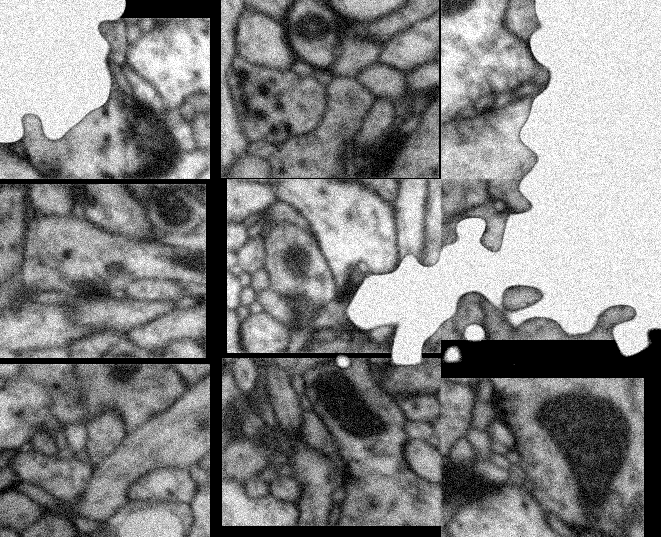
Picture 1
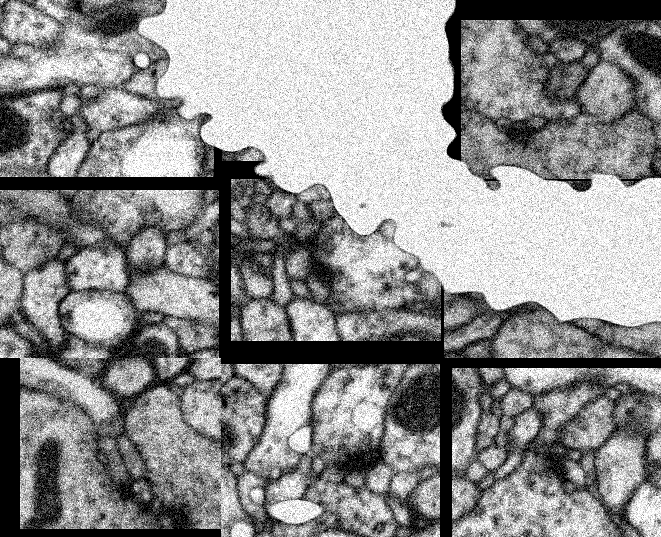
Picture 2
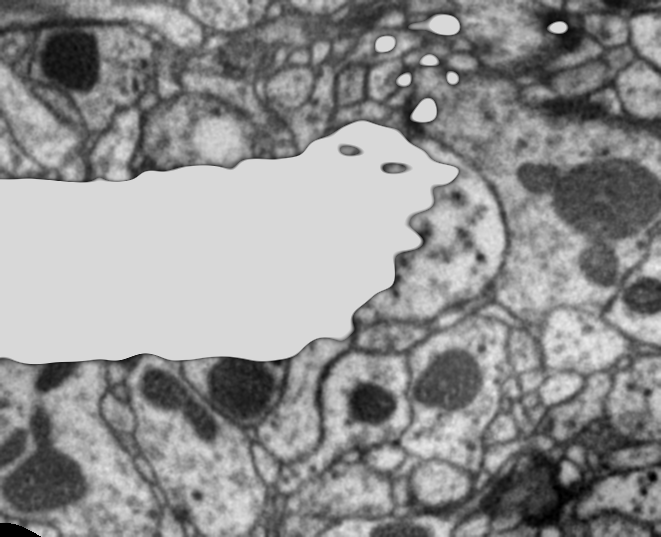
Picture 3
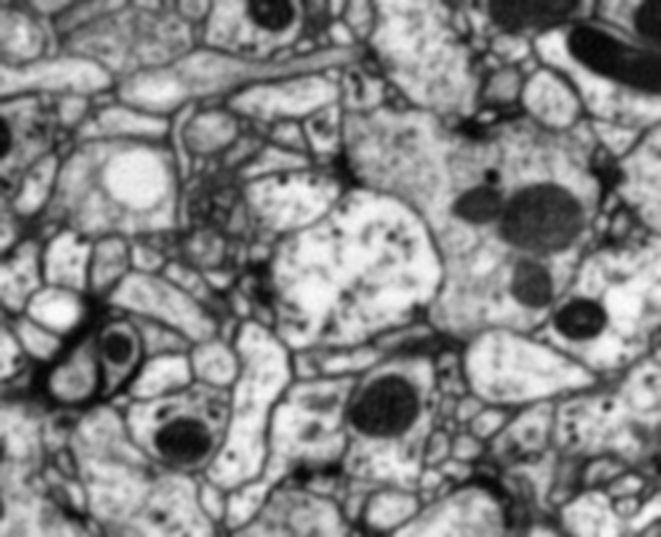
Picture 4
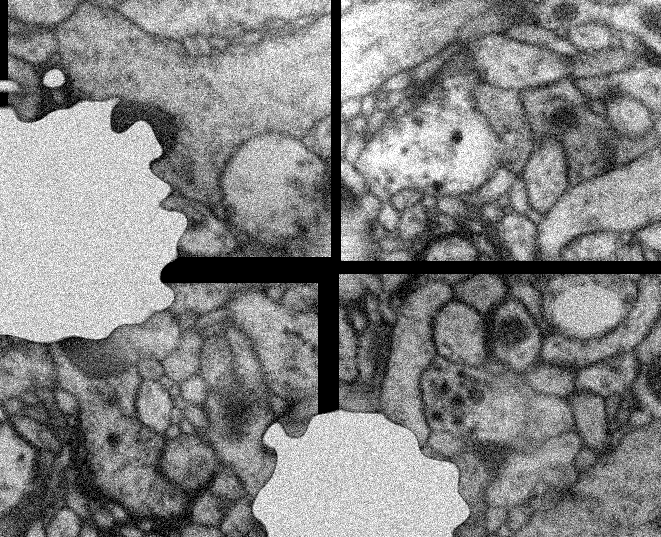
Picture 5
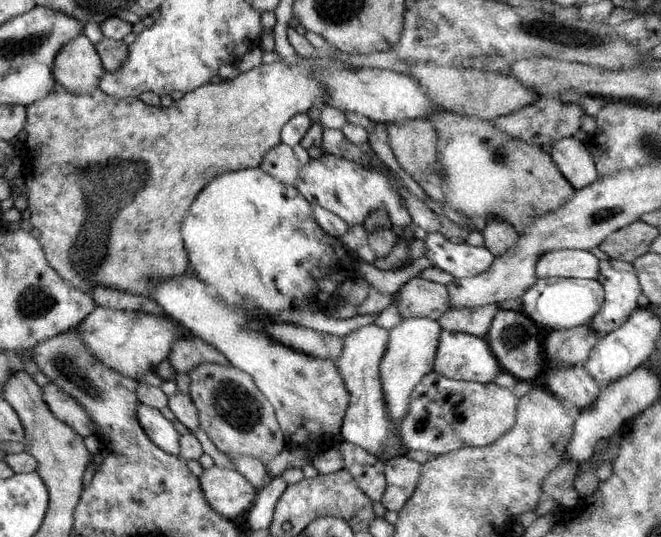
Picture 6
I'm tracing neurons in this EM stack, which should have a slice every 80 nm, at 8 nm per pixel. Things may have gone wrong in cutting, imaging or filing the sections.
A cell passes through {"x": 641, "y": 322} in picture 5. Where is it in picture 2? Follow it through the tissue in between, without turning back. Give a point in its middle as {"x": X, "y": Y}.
{"x": 45, "y": 289}

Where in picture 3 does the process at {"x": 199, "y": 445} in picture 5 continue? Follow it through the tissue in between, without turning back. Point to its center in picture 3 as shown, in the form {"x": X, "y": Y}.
{"x": 440, "y": 486}

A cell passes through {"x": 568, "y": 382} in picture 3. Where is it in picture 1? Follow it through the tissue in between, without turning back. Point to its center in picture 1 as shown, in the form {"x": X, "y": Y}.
{"x": 422, "y": 458}

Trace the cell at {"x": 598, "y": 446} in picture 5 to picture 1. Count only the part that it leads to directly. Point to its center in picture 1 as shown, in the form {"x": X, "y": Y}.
{"x": 386, "y": 83}

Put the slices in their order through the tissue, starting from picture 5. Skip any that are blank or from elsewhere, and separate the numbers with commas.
5, 1, 6, 2, 4, 3

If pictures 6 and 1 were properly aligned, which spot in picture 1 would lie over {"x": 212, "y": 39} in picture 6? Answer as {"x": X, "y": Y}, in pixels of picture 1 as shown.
{"x": 466, "y": 69}

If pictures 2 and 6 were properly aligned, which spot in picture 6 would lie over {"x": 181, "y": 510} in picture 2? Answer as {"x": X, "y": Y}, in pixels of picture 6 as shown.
{"x": 508, "y": 520}

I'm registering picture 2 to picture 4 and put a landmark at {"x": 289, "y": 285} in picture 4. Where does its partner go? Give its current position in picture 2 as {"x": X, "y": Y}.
{"x": 335, "y": 255}

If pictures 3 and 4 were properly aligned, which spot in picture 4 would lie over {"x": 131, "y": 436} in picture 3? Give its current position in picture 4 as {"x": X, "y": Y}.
{"x": 79, "y": 504}

